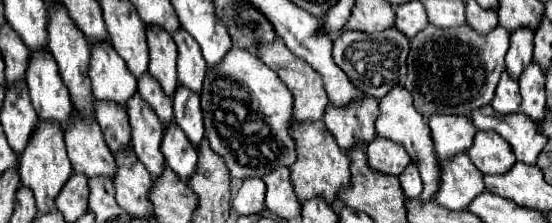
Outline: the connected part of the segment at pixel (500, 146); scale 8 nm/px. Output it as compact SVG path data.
M483 130L475 134L467 156L483 174L505 174L517 162L511 146L499 134Z

